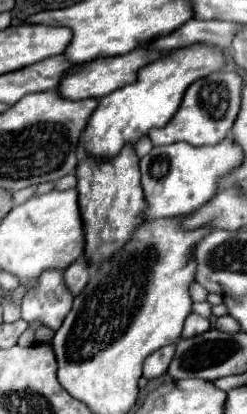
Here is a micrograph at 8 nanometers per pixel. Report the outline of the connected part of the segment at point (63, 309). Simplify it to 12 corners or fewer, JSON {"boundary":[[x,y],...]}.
{"boundary":[[46,271],[22,299],[22,319],[62,325],[74,295]]}

